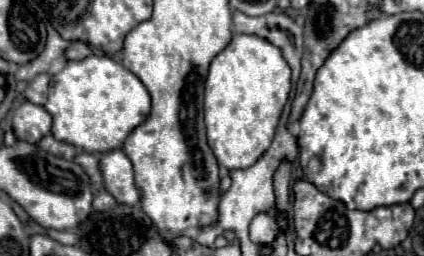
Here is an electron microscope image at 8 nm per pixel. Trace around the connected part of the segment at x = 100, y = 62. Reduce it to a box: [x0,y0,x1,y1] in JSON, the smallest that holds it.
[45,56,151,154]

